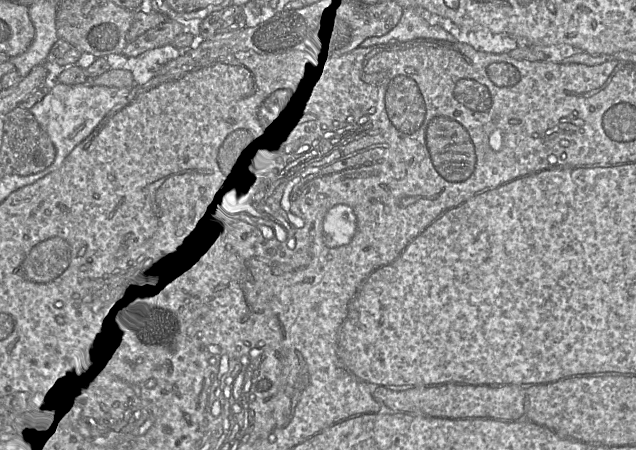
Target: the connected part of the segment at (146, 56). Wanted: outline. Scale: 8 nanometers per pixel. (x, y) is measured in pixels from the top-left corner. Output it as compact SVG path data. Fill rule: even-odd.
M170 44L149 50L137 57L127 57L124 54L111 54L105 58L110 69L130 71L135 84L144 85L158 74L158 70L162 66L184 55L187 50L177 49Z

